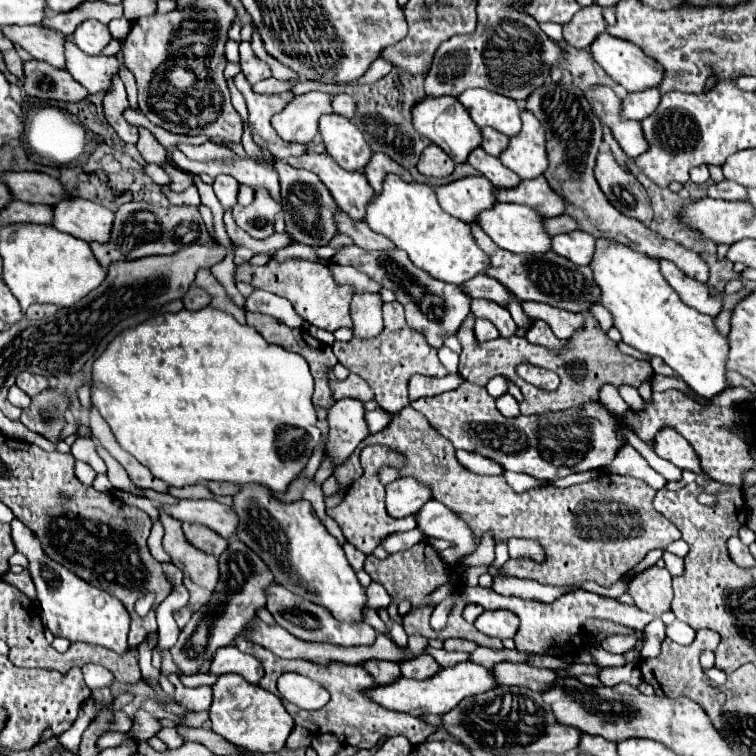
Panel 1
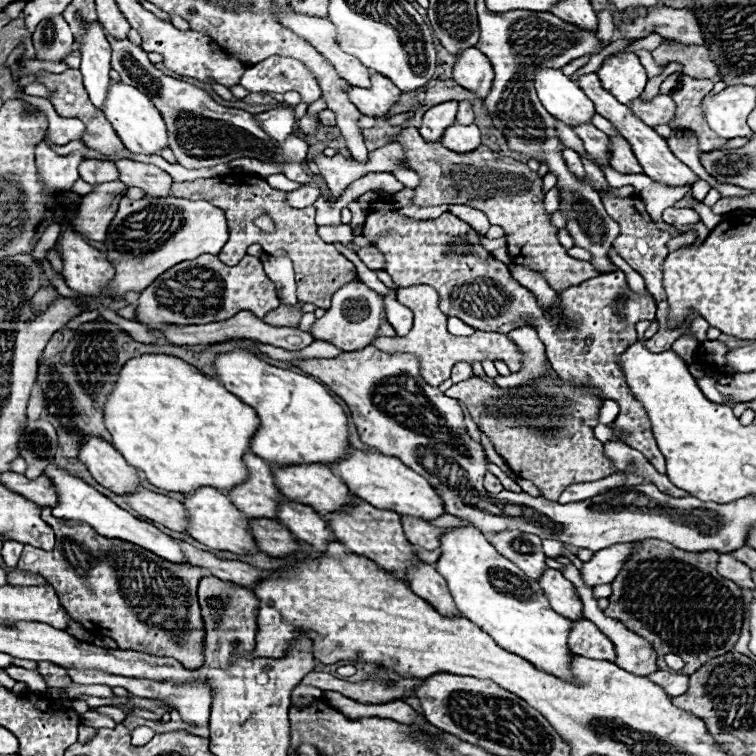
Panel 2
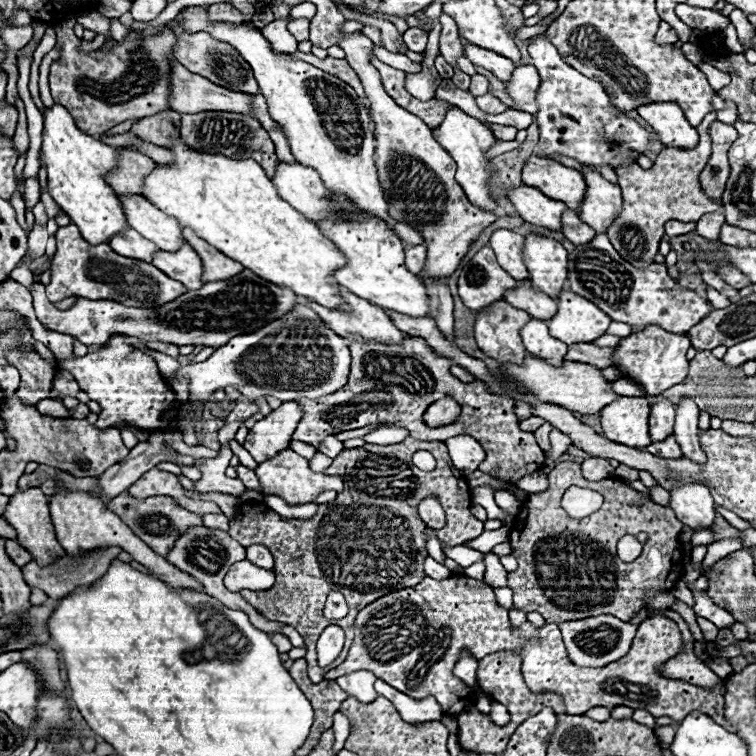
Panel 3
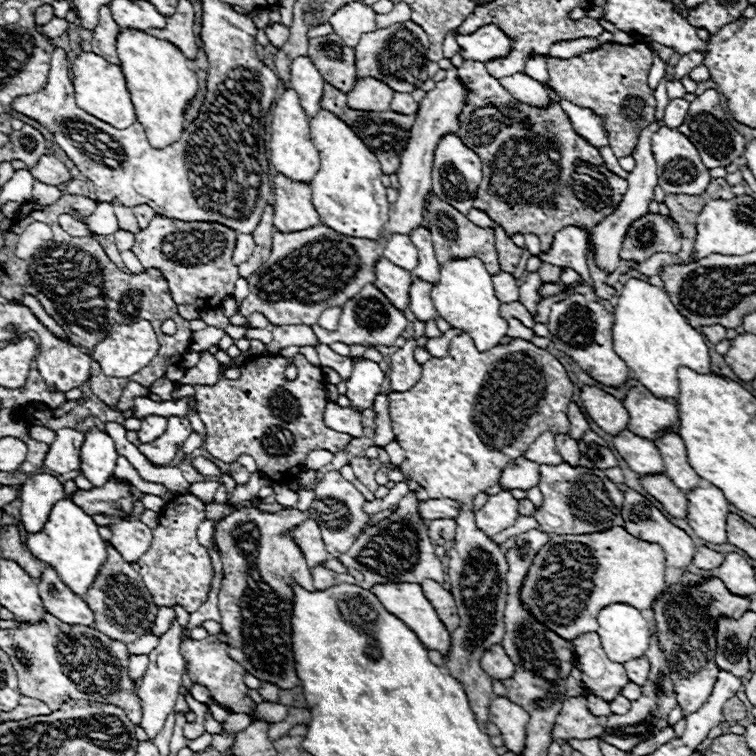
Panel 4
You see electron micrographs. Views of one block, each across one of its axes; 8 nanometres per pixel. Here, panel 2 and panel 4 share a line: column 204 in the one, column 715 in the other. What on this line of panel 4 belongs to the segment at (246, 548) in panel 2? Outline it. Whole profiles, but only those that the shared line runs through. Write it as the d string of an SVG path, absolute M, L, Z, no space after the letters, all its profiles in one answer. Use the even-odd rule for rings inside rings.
M716 486L696 488L686 492L688 498L688 524L698 538L724 544L726 542L726 518L730 514L730 502Z

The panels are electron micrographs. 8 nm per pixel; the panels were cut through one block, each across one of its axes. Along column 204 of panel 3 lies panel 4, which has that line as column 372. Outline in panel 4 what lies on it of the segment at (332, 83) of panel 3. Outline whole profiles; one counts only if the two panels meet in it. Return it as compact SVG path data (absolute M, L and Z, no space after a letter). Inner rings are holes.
M352 2L348 6L342 6L330 18L330 24L334 28L334 34L344 38L346 46L352 46L352 48L358 44L362 34L376 30L374 10L362 2Z

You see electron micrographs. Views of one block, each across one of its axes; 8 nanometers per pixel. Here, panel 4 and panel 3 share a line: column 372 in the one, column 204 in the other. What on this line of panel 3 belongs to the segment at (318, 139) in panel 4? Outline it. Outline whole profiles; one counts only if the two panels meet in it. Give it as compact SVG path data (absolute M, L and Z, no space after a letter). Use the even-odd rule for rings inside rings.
M176 140L172 154L176 156L176 164L170 168L158 166L144 182L144 194L152 204L160 206L160 210L164 210L168 216L174 216L182 226L192 228L216 250L240 262L244 268L252 270L260 278L280 288L290 288L296 296L318 302L324 308L344 312L350 310L350 306L340 296L338 282L328 280L330 276L334 276L336 270L346 266L344 254L316 228L314 222L306 220L304 214L296 212L286 200L282 200L276 186L260 168L260 164L256 164L254 160L224 158L220 154L200 154L188 150L182 140Z

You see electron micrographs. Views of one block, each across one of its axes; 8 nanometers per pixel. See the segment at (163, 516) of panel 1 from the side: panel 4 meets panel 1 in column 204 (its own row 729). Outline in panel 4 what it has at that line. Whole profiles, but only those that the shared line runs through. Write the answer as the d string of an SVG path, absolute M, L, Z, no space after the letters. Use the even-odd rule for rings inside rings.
M586 696L568 698L556 718L556 726L552 730L554 740L568 738L594 738L604 732L606 718L598 718L588 710Z

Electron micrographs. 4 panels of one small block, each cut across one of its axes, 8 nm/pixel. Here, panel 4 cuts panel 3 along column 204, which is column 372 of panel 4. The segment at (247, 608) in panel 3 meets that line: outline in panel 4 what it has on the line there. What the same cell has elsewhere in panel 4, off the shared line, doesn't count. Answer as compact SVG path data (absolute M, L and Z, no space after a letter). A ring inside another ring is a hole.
M408 492L400 500L400 508L396 514L388 516L384 522L368 528L364 534L358 536L358 540L352 544L352 548L342 554L338 560L346 568L356 568L364 574L364 582L360 584L364 590L372 590L376 584L388 584L388 582L416 582L430 578L440 584L444 584L444 566L434 554L434 546L428 538L428 530L424 520L416 514L416 492Z

